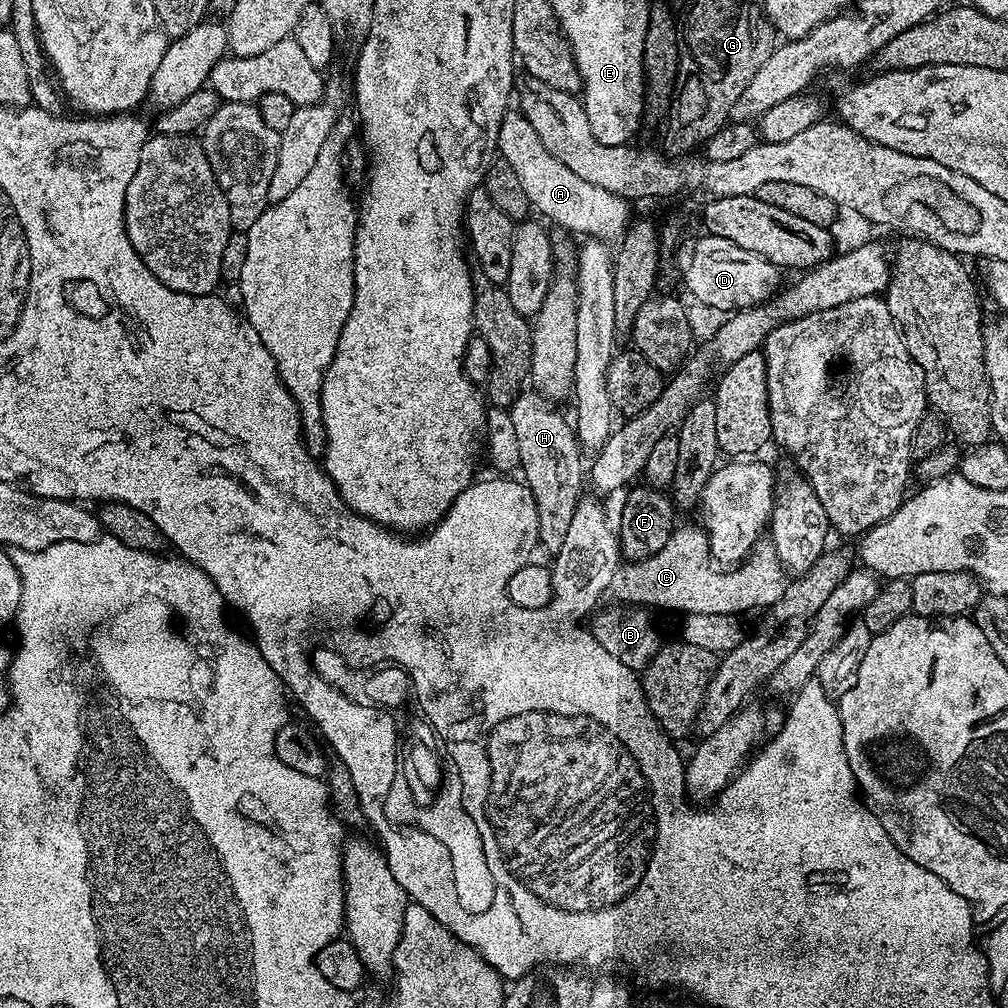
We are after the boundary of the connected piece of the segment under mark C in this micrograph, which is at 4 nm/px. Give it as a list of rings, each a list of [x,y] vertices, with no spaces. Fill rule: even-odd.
[[[677,527],[658,553],[648,559],[621,563],[608,587],[609,597],[628,606],[658,606],[683,615],[739,615],[754,608],[766,610],[778,602],[784,587],[784,579],[780,575],[770,574],[766,566],[752,566],[748,570],[748,580],[728,580],[726,575],[712,570],[707,535],[699,527],[696,528]]]

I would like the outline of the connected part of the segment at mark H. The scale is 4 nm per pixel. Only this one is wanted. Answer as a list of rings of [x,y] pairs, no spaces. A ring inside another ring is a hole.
[[[535,390],[521,391],[517,400],[512,403],[510,415],[514,422],[514,430],[520,439],[520,468],[523,483],[525,483],[534,498],[535,508],[538,510],[538,534],[537,543],[539,547],[554,556],[562,548],[562,543],[566,540],[567,531],[570,530],[570,522],[574,518],[574,510],[581,499],[580,487],[586,484],[585,469],[580,469],[580,456],[582,449],[580,441],[576,439],[573,425],[559,412],[557,405],[553,401],[545,400],[539,392]]]

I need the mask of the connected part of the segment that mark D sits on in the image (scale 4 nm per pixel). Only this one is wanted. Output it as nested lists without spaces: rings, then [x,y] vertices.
[[[707,234],[701,237],[693,242],[688,265],[684,268],[684,284],[698,303],[716,312],[732,314],[739,309],[762,305],[773,295],[772,287],[778,275],[775,264],[762,258],[762,254],[754,254],[754,250],[742,250],[742,246],[726,242],[726,238]]]

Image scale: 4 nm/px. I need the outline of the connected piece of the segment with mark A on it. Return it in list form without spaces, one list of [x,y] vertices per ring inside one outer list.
[[[520,111],[505,112],[500,122],[495,151],[506,162],[510,162],[514,174],[518,174],[518,179],[522,181],[522,190],[526,190],[526,198],[530,198],[533,209],[537,213],[540,211],[539,215],[545,221],[553,220],[572,232],[581,232],[581,237],[605,242],[619,241],[629,228],[629,201],[610,190],[602,190],[602,186],[585,182],[564,163],[558,162],[558,158],[554,158],[554,154],[550,154],[550,150],[542,146],[534,126],[530,126],[530,122]]]

